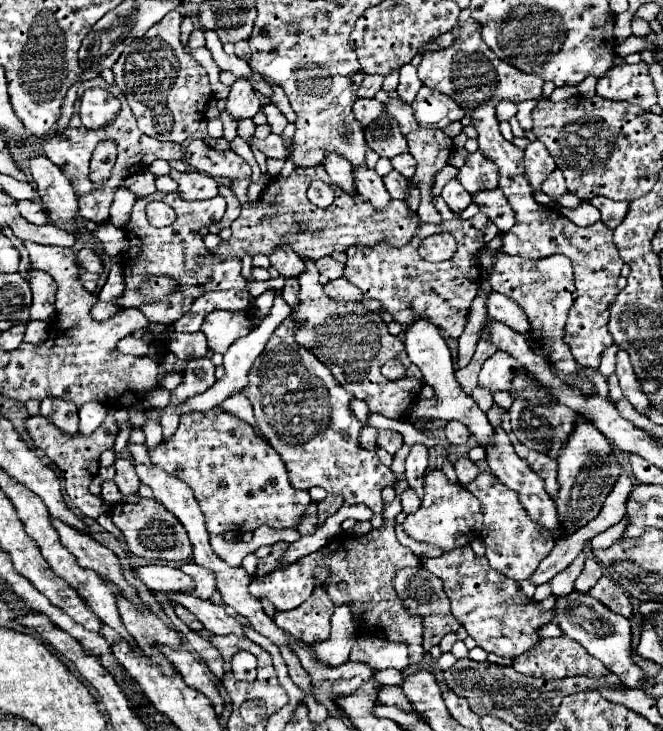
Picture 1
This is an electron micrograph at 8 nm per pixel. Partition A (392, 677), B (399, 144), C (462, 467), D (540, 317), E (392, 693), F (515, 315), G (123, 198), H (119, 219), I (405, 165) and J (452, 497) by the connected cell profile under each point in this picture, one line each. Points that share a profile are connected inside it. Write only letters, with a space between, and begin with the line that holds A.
A
B
C
D
E
F
G H
I
J

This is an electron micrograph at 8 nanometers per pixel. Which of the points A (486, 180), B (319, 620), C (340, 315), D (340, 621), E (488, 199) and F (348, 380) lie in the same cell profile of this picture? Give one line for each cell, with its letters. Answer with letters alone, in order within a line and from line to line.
A
B
C F
D
E

